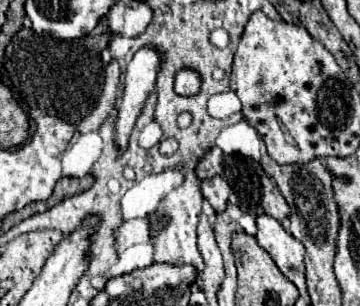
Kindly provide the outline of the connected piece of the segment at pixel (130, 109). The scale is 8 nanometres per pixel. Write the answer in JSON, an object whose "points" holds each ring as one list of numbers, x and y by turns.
{"points":[[146,46,134,54,126,70,126,86,122,102,118,104,118,120,116,120,116,144,120,150,128,146,128,138,142,110,142,104,152,92,152,86,156,84,158,66,160,56,156,54,156,50]]}

